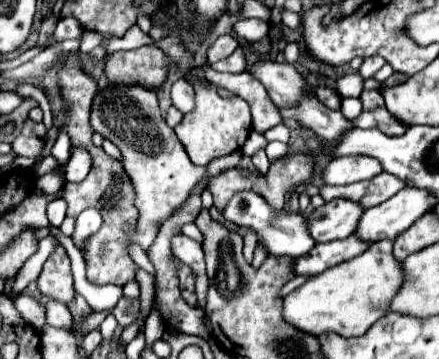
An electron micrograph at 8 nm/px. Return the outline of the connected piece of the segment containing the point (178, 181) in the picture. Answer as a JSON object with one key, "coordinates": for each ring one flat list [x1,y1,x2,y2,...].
{"coordinates":[[109,86,99,92,91,108,91,126,123,154,123,166,135,184,135,206,139,210,137,230,125,226,125,232,147,252,165,218,169,218,169,214,189,198,193,186,205,178,205,166,195,166,189,160,173,128,161,118,157,96,143,86]]}

